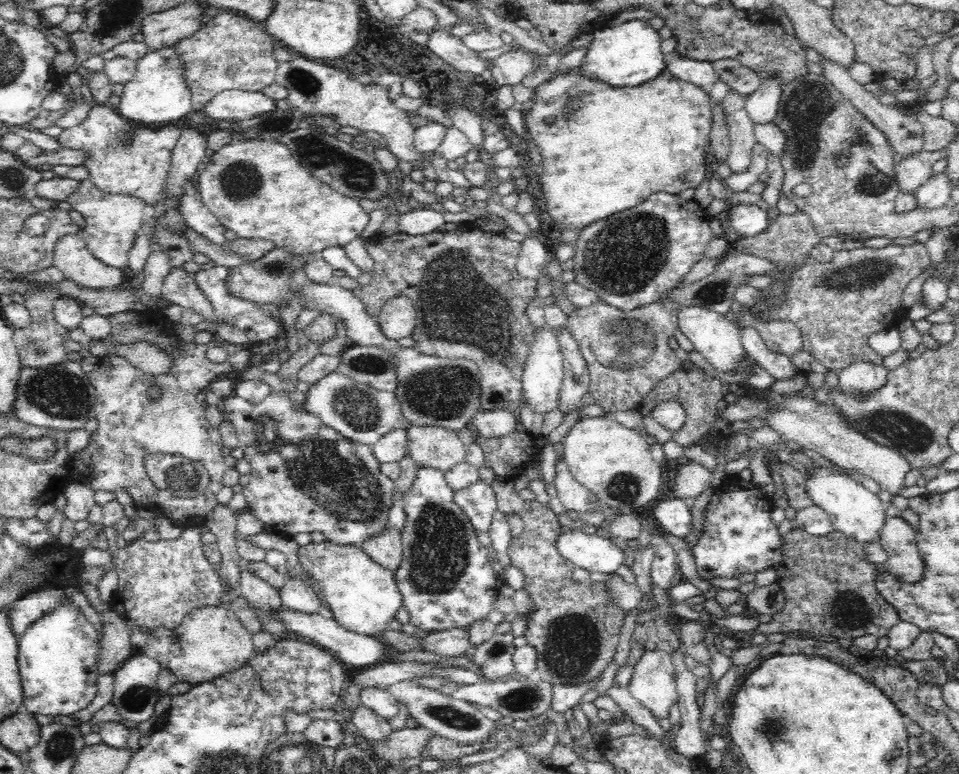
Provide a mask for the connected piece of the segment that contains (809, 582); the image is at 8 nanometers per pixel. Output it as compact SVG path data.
M796 528L783 538L783 560L775 570L778 587L786 598L784 609L768 624L760 624L748 634L734 635L736 639L749 638L754 631L757 634L807 631L852 640L868 634L882 638L901 621L895 606L877 590L879 573L876 564L867 560L862 545L836 530L817 537Z

